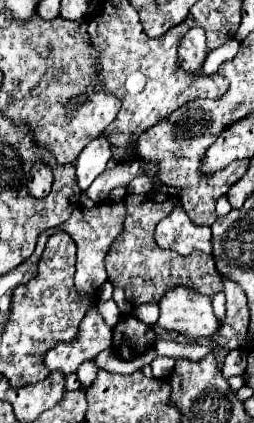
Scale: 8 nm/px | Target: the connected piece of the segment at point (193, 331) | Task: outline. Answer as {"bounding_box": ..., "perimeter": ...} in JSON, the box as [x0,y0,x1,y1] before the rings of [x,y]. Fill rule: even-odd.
{"bounding_box":[157,287,219,339],"perimeter":[[[171,287],[159,299],[157,325],[167,331],[177,331],[189,339],[213,335],[219,321],[211,309],[211,299],[193,293],[185,287]]]}

